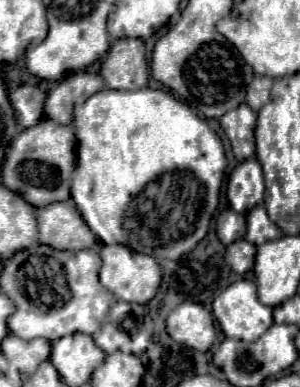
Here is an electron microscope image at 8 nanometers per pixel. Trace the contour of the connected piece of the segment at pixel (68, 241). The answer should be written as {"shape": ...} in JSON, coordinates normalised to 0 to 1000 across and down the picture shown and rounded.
{"shape":[[[237,514],[123,540],[123,576],[130,623],[177,643],[263,649],[297,643],[323,628],[323,612],[303,602]]]}

